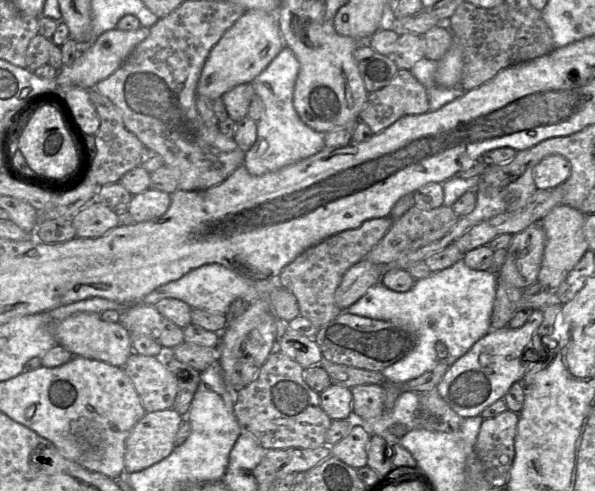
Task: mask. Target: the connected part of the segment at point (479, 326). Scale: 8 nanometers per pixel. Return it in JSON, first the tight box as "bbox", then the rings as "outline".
{"bbox":[342,259,496,384],"outline":[[[460,259],[448,268],[416,280],[413,287],[406,292],[390,290],[379,282],[368,288],[359,300],[342,312],[377,320],[407,322],[413,327],[418,337],[416,348],[381,371],[389,384],[403,384],[421,376],[439,363],[435,351],[437,342],[443,342],[447,346],[447,357],[441,362],[450,366],[492,330],[491,316],[496,288],[496,273],[472,269]]]}

